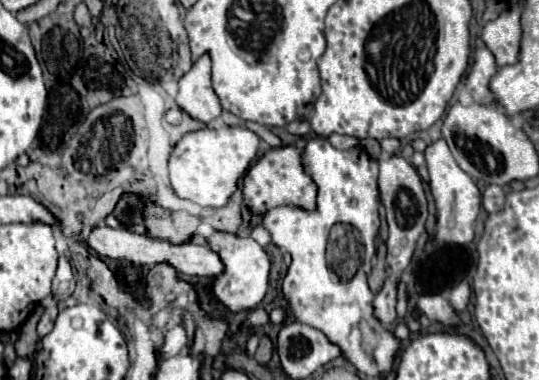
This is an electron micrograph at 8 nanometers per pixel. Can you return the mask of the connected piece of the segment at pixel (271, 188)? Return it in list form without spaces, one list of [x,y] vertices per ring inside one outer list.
[[[295,146],[267,150],[265,156],[259,158],[257,164],[253,164],[243,178],[243,198],[245,204],[251,208],[251,212],[255,214],[265,214],[269,208],[281,204],[315,208],[315,196],[317,196],[317,186],[313,184],[313,180],[309,180],[309,176],[305,176],[301,168],[301,152]]]

